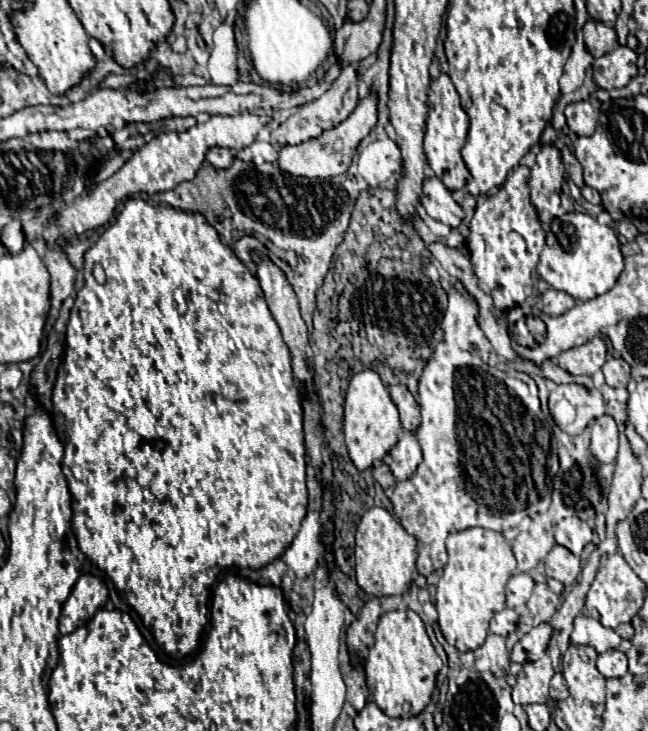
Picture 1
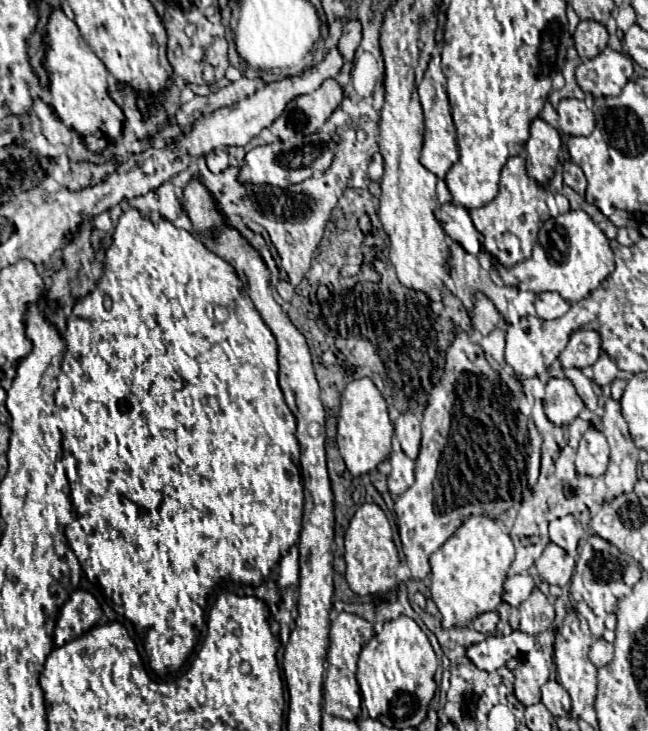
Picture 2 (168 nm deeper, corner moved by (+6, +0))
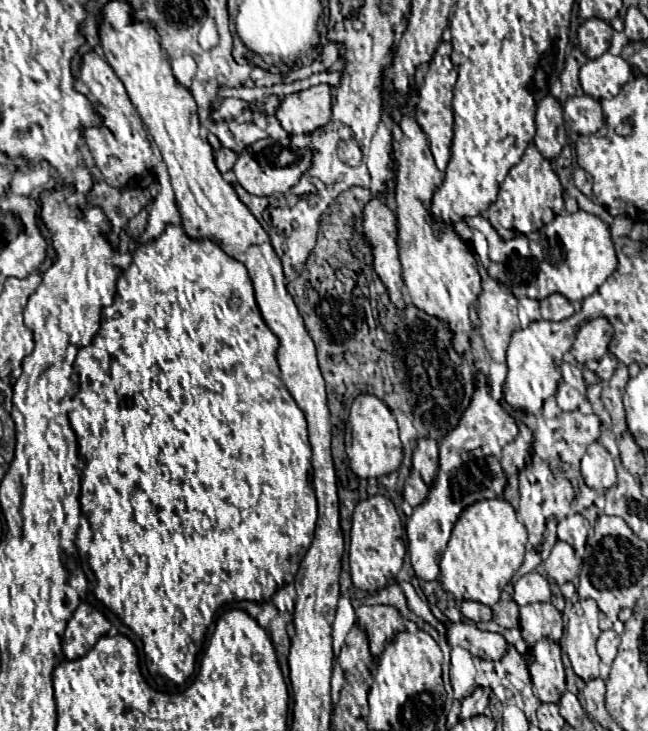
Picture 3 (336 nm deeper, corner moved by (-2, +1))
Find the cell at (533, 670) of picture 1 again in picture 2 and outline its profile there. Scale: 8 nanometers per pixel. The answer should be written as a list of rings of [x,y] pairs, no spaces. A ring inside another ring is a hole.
[[[539,647],[519,659],[515,667],[515,695],[523,705],[535,705],[541,701],[541,685],[549,679],[549,665]]]

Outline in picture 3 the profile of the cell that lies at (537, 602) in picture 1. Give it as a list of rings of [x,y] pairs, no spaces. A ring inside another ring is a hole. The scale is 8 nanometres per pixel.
[[[553,602],[527,604],[521,608],[519,628],[529,644],[535,644],[543,638],[559,642],[559,638],[563,636],[561,612],[553,606]]]

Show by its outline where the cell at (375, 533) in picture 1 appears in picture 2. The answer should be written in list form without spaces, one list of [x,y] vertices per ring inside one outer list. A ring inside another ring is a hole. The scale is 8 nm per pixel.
[[[363,503],[345,531],[345,563],[347,583],[357,595],[381,595],[395,587],[395,569],[399,567],[399,553],[393,543],[391,525],[377,503]]]

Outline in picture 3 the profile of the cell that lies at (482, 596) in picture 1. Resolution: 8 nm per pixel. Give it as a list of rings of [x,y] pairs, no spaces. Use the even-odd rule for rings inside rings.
[[[501,498],[481,500],[463,510],[459,516],[447,550],[439,562],[441,566],[441,586],[449,592],[455,602],[481,602],[485,606],[495,606],[503,588],[511,582],[513,574],[523,562],[527,544],[527,530],[517,520],[513,506]]]

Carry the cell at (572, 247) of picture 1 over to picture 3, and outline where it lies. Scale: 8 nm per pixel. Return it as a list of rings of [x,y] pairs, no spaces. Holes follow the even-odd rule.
[[[583,210],[575,214],[559,214],[553,218],[551,224],[543,226],[539,232],[519,236],[509,242],[503,242],[483,216],[463,218],[463,222],[473,232],[471,246],[479,254],[481,264],[487,268],[487,272],[495,280],[501,280],[511,292],[515,286],[523,286],[527,290],[527,296],[535,300],[543,300],[555,292],[563,294],[571,302],[585,300],[617,268],[617,256],[611,242],[609,226],[595,214]],[[485,232],[489,232],[487,248],[485,248]]]

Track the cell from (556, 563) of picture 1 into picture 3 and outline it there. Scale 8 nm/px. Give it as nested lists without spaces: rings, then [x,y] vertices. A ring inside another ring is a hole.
[[[557,542],[549,554],[549,558],[543,562],[545,572],[549,578],[553,578],[559,586],[565,582],[573,582],[581,568],[581,558],[575,554],[575,550],[567,542]]]

